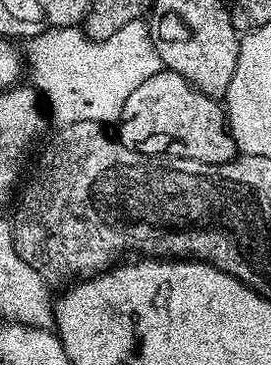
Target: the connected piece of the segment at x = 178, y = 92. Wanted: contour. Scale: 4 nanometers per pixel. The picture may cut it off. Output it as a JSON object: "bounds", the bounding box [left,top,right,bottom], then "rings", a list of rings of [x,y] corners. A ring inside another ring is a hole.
{"bounds":[115,68,239,164],"rings":[[[164,68],[150,79],[143,80],[143,84],[127,96],[115,134],[129,150],[150,156],[223,164],[239,154],[222,103],[194,88],[186,78],[179,76],[179,72]]]}

